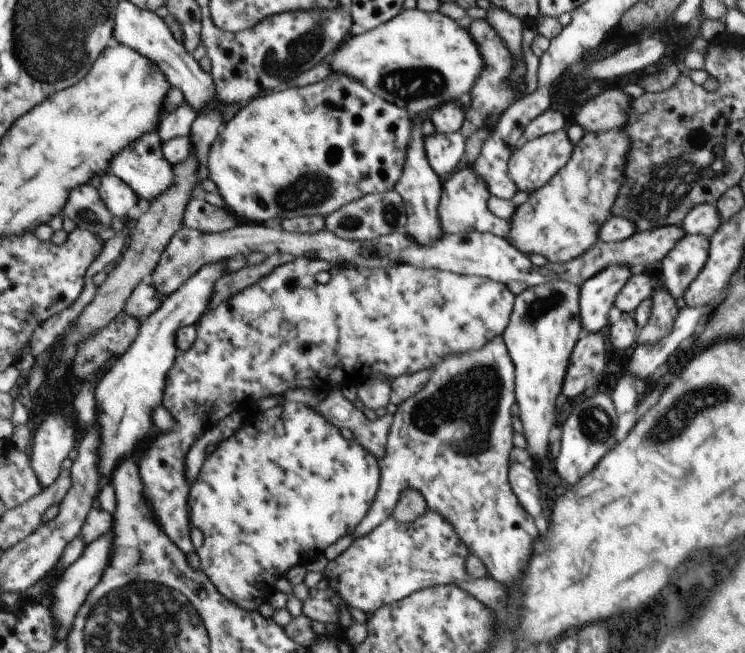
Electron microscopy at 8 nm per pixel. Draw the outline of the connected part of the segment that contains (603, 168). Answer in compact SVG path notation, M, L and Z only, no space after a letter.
M623 129L608 132L585 132L582 140L573 148L572 159L550 180L545 187L529 193L528 200L522 204L509 219L510 232L506 236L509 244L524 256L537 254L550 263L564 264L578 258L598 242L598 232L602 224L612 217L612 204L618 197L620 186L624 183L624 164L630 150L630 138Z

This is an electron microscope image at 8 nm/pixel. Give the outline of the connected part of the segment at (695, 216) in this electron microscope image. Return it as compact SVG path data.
M700 204L685 217L681 228L685 235L703 235L708 238L721 227L721 216L715 204Z

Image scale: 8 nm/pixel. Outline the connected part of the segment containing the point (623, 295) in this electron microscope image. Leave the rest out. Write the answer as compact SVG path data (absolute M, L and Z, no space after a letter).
M646 272L633 276L622 288L617 297L617 306L622 313L633 315L640 307L642 300L653 297L656 282Z

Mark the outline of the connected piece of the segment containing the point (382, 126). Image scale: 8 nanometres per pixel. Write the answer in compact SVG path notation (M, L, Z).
M332 71L330 78L323 82L306 87L292 87L286 91L267 93L251 101L242 112L239 111L238 116L234 120L230 120L228 126L224 126L212 152L210 152L210 179L220 188L221 195L227 203L226 208L242 222L265 225L265 222L274 220L274 218L284 220L317 215L327 218L332 212L338 211L338 208L353 203L359 197L371 193L389 192L396 188L398 180L401 180L404 175L406 152L409 149L410 132L412 132L411 118L405 109L398 108L397 105L384 100L382 96L378 96L362 82L358 82L356 78Z

